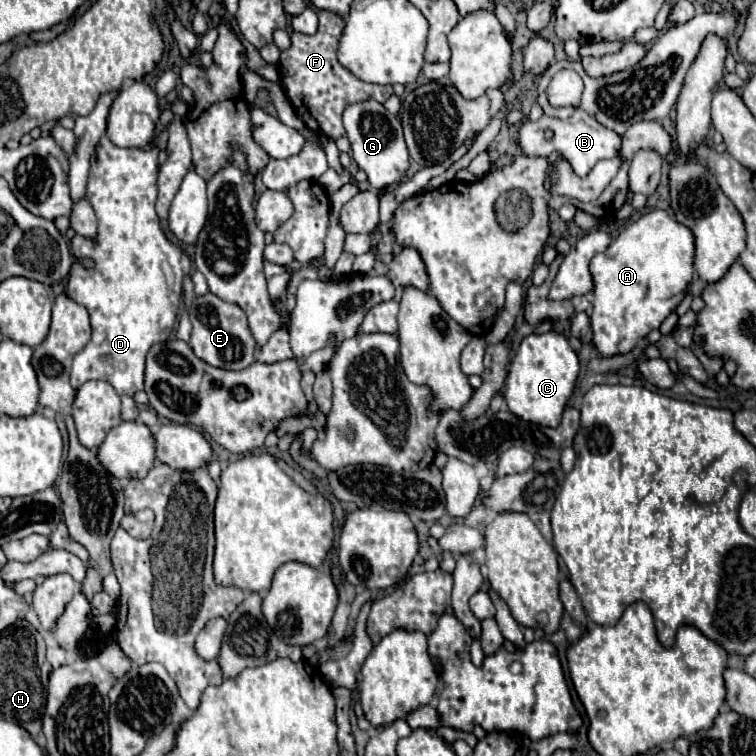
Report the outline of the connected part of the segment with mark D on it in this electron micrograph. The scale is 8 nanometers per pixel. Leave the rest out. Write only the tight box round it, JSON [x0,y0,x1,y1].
[66,136,190,396]

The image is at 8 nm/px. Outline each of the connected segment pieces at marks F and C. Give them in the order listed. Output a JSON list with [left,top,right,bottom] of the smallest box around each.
[[278,10,392,140],[502,332,580,428]]

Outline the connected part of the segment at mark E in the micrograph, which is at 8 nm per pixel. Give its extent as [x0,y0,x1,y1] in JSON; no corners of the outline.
[188,292,256,370]

